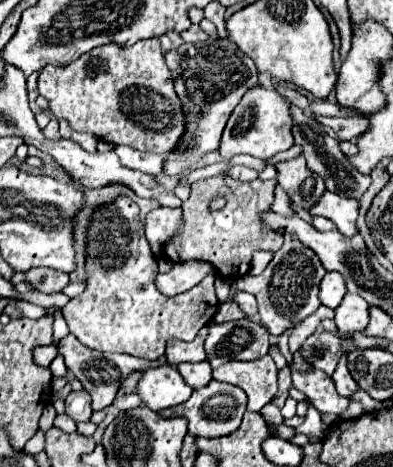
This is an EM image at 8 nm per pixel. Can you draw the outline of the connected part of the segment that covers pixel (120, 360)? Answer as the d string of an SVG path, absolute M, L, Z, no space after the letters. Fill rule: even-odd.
M68 334L66 338L62 338L58 342L58 354L64 358L66 368L82 382L84 390L92 396L92 410L104 410L106 406L110 406L114 402L116 388L120 386L124 376L128 376L128 372L134 372L136 368L140 368L144 372L150 366L162 366L164 364L164 356L158 362L146 362L146 360L140 360L140 358L134 358L128 354L110 354L110 352L92 350L92 348L84 346L80 340L76 340L76 336L72 336L72 334Z

